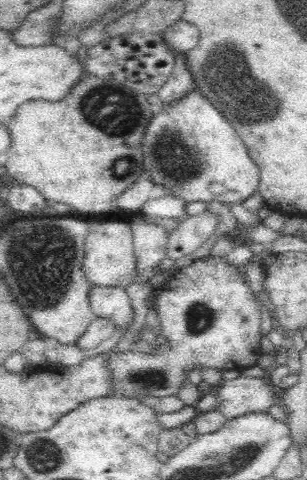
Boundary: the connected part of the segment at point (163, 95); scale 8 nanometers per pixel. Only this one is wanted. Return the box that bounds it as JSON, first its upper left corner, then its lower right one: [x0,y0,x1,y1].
[158,53,196,106]

